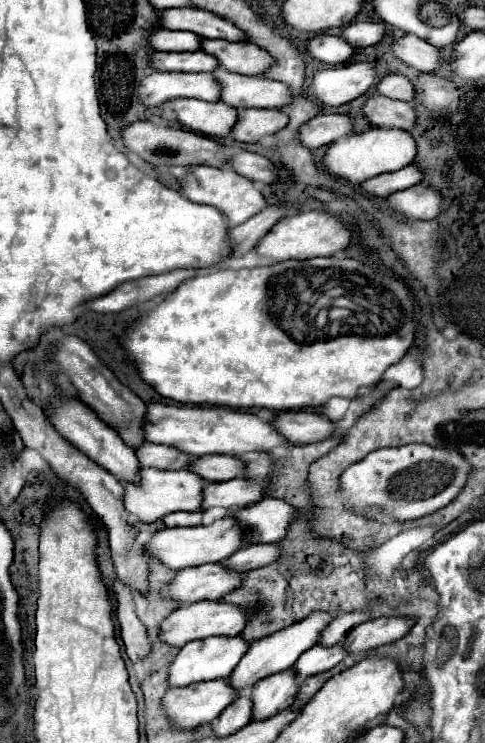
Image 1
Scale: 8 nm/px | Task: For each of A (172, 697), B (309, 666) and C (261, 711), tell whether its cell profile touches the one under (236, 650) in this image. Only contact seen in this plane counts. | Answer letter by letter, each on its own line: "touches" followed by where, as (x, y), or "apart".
A: touches (198, 682)
B: apart
C: apart

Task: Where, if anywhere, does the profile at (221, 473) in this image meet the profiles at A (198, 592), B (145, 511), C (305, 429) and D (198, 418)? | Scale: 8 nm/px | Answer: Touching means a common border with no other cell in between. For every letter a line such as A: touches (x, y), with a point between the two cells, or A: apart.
A: apart
B: touches (198, 474)
C: apart
D: touches (217, 453)

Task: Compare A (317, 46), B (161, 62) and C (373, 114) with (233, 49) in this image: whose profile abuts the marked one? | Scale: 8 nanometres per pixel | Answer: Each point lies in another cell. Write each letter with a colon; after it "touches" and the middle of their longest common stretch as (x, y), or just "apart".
A: apart
B: touches (211, 55)
C: apart

